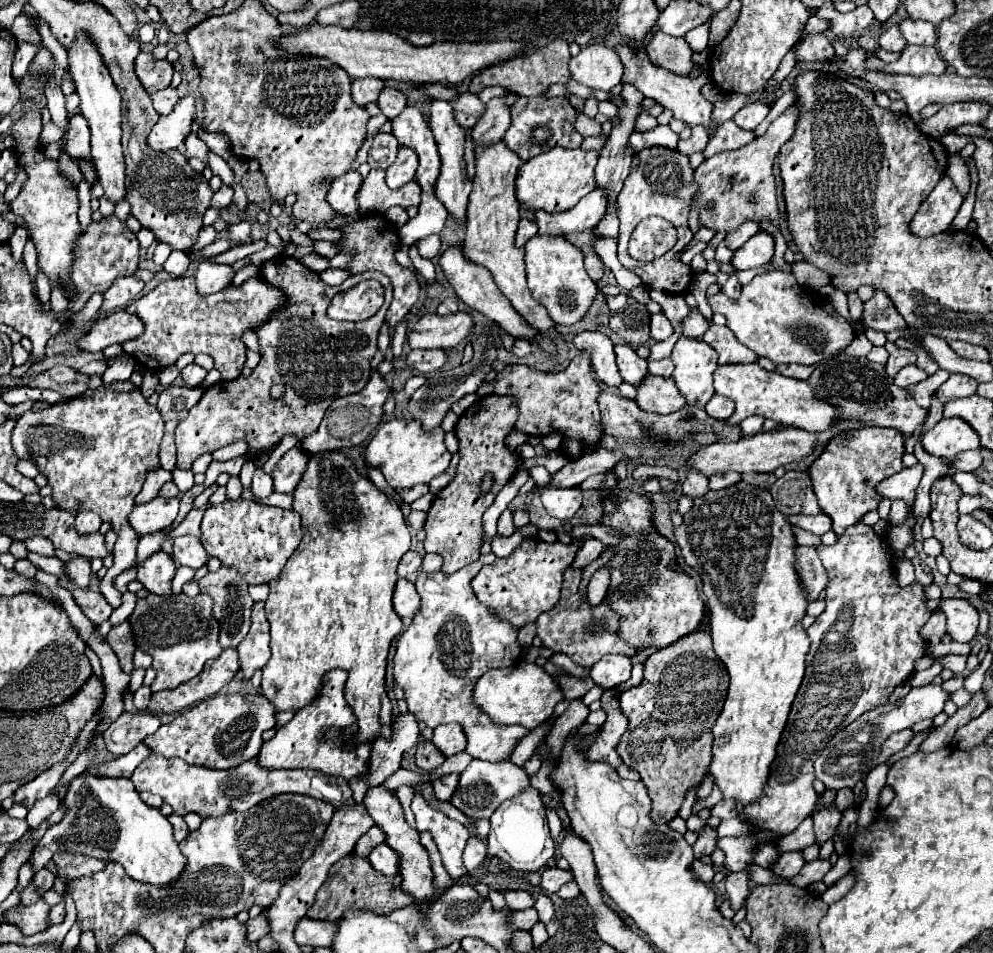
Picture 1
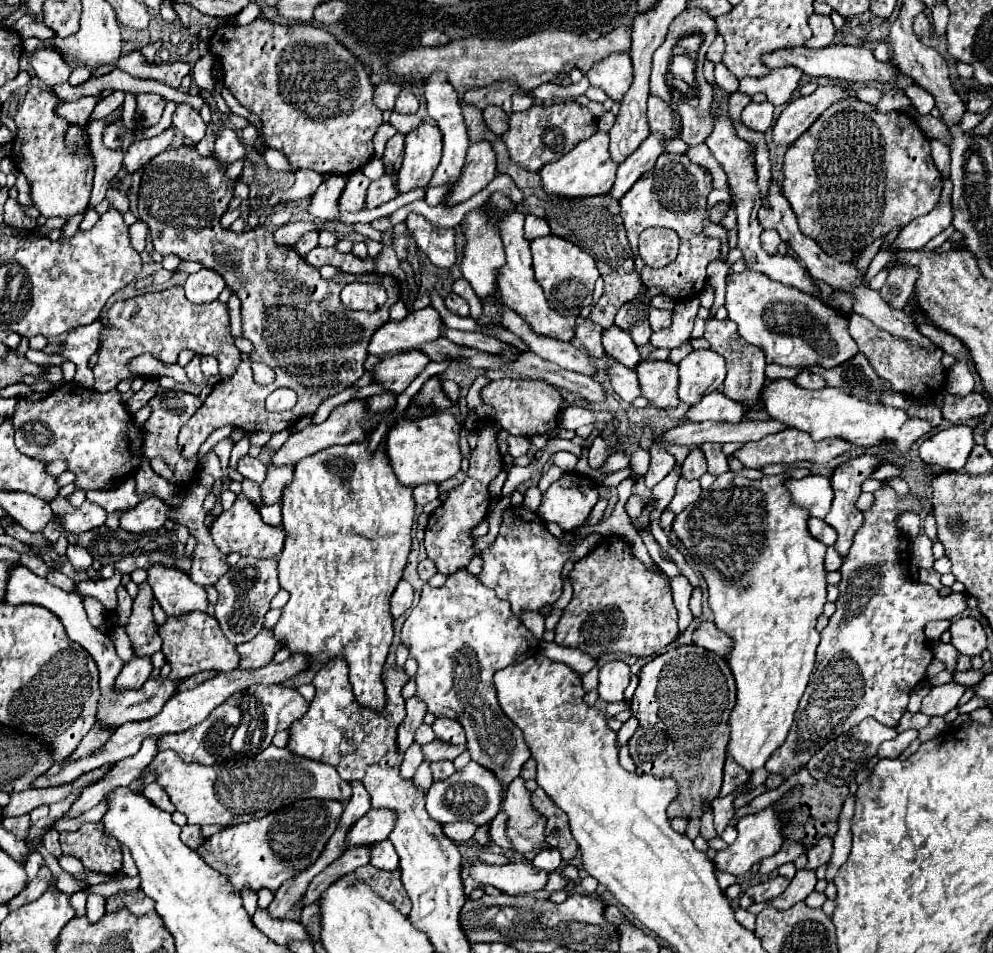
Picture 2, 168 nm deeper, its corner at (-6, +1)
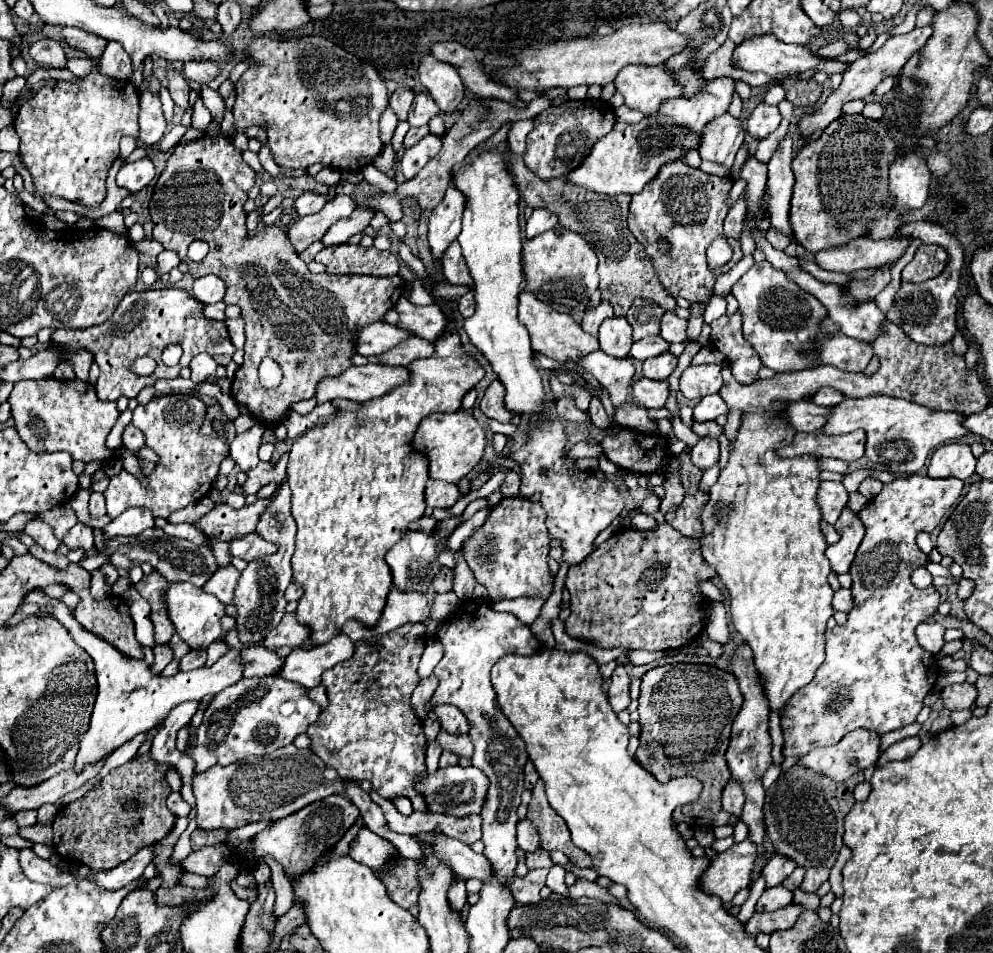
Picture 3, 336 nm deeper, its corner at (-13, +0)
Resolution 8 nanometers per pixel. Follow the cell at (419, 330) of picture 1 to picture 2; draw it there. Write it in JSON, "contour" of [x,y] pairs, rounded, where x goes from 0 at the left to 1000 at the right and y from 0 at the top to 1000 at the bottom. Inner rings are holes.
{"contour":[[[432,320],[418,328],[412,328],[406,337],[390,337],[372,360],[372,370],[386,375],[402,366],[414,366],[446,354],[448,339],[442,328]]]}

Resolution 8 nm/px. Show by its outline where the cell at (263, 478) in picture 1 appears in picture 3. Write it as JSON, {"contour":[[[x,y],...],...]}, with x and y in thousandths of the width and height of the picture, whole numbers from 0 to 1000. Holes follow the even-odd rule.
{"contour":[[[256,445],[252,451],[238,455],[234,466],[232,466],[232,478],[234,483],[240,487],[242,493],[250,495],[254,491],[258,491],[260,483],[260,470],[264,466],[264,455],[266,455],[266,447]]]}

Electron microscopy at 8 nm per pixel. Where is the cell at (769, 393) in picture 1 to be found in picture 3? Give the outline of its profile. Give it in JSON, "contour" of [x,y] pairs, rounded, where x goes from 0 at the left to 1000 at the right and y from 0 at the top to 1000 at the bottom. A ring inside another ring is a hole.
{"contour":[[[876,416],[876,418],[850,418],[840,426],[838,439],[828,449],[832,455],[854,455],[864,449],[872,451],[872,478],[884,489],[898,497],[922,497],[931,489],[935,476],[959,462],[965,462],[973,455],[969,447],[971,437],[965,432],[947,432],[922,422],[894,418],[894,416]]]}

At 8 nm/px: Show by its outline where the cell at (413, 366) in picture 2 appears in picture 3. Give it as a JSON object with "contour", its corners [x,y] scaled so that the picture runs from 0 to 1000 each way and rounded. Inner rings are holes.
{"contour":[[[369,382],[354,384],[340,392],[338,397],[328,395],[318,405],[318,420],[325,424],[334,418],[350,418],[359,422],[369,422],[381,418],[411,399],[411,388],[407,384],[385,384]]]}

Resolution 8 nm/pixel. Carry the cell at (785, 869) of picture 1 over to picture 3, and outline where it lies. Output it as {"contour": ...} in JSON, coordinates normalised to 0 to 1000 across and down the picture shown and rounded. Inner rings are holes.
{"contour":[[[790,930],[773,932],[773,934],[769,934],[769,938],[765,940],[765,944],[763,944],[763,949],[761,949],[761,957],[765,957],[765,955],[773,955],[773,957],[783,955],[783,953],[796,949],[796,944],[798,944],[798,936],[792,934]]]}

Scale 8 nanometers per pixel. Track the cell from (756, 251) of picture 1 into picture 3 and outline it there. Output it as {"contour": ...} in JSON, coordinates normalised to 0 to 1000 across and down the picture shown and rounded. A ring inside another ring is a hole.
{"contour":[[[775,239],[775,241],[771,243],[771,252],[773,252],[779,260],[783,260],[783,262],[790,262],[790,260],[796,256],[796,250],[794,250],[792,246],[785,246],[781,239]]]}

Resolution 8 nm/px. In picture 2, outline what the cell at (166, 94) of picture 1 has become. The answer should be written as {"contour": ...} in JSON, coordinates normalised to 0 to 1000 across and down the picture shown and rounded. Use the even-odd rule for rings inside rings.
{"contour":[[[142,98],[136,104],[138,104],[138,119],[144,123],[144,131],[152,133],[160,129],[168,106],[158,98]]]}

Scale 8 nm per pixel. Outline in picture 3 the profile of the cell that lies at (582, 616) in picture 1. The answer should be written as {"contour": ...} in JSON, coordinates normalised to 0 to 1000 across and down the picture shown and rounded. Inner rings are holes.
{"contour":[[[665,548],[663,552],[655,554],[655,556],[626,556],[620,558],[616,565],[612,565],[608,571],[604,571],[596,583],[592,583],[592,588],[588,588],[584,594],[576,594],[572,598],[570,604],[570,617],[574,621],[574,646],[570,651],[570,665],[576,669],[592,669],[598,674],[598,678],[602,680],[620,680],[620,678],[628,678],[628,680],[645,680],[645,682],[681,682],[687,680],[695,674],[699,674],[711,657],[713,644],[711,644],[711,627],[707,625],[705,619],[705,611],[719,607],[721,600],[717,598],[717,594],[713,594],[713,590],[709,590],[707,579],[705,579],[705,569],[701,565],[689,565],[683,556],[677,556],[677,552],[673,552],[671,548]]]}

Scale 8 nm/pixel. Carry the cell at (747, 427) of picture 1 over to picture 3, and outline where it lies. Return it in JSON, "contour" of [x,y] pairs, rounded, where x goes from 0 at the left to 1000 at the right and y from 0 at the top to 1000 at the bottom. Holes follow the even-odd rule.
{"contour":[[[729,329],[719,336],[715,344],[715,359],[731,374],[739,397],[747,403],[757,403],[761,399],[763,388],[767,386],[767,380],[761,374],[761,367],[747,353],[747,329]]]}

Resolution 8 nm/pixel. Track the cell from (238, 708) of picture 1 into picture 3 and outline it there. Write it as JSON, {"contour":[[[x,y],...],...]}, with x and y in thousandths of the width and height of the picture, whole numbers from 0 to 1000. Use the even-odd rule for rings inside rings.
{"contour":[[[280,709],[244,711],[238,720],[230,720],[216,730],[205,747],[197,781],[185,791],[197,797],[197,810],[205,810],[220,802],[222,791],[232,791],[232,781],[234,800],[250,793],[266,793],[294,781],[300,770],[306,770],[308,764],[320,756],[320,751],[322,741],[310,732],[310,724],[306,720]],[[232,768],[234,776],[230,776]]]}

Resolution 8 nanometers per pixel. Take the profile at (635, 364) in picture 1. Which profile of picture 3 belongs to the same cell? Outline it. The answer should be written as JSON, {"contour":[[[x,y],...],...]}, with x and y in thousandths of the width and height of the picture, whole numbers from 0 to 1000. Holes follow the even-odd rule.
{"contour":[[[616,332],[610,338],[606,338],[602,357],[606,369],[620,376],[628,376],[632,374],[636,363],[636,344],[632,342],[628,332]]]}

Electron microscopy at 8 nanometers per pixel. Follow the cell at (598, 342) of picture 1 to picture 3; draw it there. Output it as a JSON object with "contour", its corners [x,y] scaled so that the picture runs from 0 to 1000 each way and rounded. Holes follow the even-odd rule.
{"contour":[[[640,399],[636,403],[636,420],[649,428],[669,428],[673,420],[673,399]]]}

